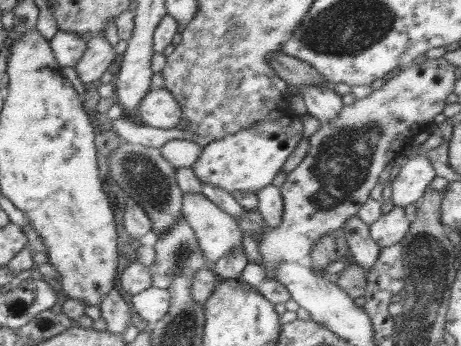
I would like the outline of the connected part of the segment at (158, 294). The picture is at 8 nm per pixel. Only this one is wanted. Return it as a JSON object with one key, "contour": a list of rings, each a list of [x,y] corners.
{"contour":[[[150,287],[132,296],[134,311],[150,324],[160,321],[170,307],[170,294],[167,289]]]}

